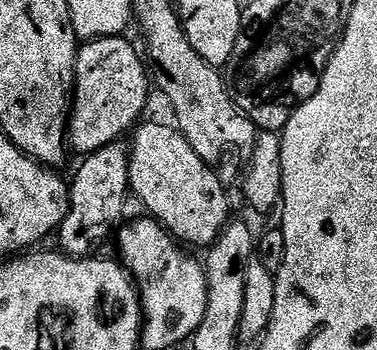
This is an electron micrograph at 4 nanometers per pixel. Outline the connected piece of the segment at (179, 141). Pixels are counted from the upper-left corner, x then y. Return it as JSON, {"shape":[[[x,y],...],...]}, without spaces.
{"shape":[[[141,122],[135,128],[130,142],[130,188],[131,194],[140,198],[140,203],[145,207],[147,214],[156,222],[163,225],[165,231],[173,239],[181,244],[189,245],[193,243],[196,247],[207,249],[224,230],[224,224],[229,222],[228,215],[228,195],[224,192],[224,187],[220,184],[220,179],[215,175],[213,168],[190,149],[190,141],[175,126],[167,127],[164,123]]]}

